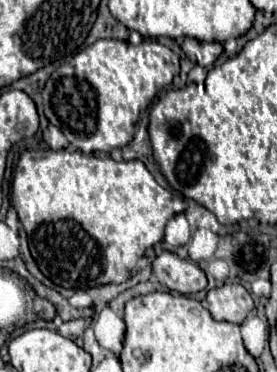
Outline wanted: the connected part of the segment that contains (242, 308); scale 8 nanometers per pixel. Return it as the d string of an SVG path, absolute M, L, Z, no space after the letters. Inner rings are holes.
M226 283L218 289L210 289L206 296L207 309L216 321L242 323L254 309L250 293L240 283Z

